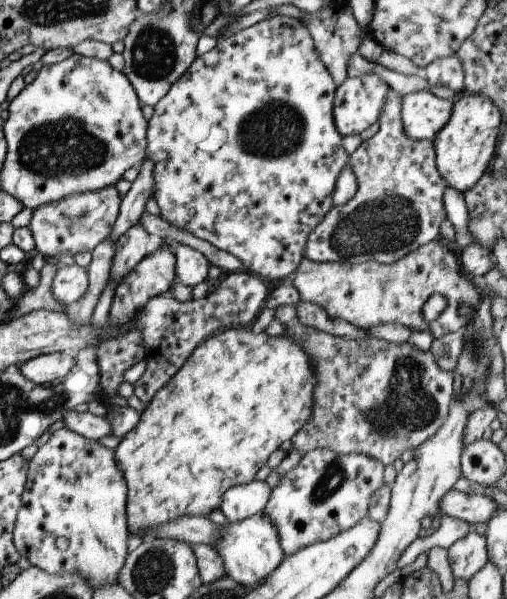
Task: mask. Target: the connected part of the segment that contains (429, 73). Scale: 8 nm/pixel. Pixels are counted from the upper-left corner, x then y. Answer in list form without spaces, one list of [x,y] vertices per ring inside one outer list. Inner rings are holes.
[[[455,55],[431,61],[423,67],[422,77],[430,87],[447,87],[457,96],[464,92],[462,66]]]

